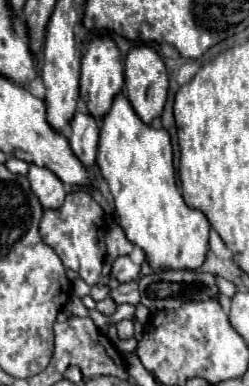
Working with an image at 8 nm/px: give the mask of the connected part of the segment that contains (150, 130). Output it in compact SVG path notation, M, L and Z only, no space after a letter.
M120 93L102 119L96 163L114 197L116 221L128 241L138 245L152 269L198 269L208 253L208 219L190 209L176 185L170 135L140 121L130 101Z

